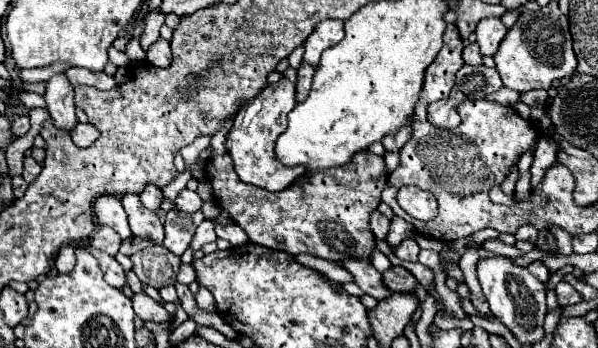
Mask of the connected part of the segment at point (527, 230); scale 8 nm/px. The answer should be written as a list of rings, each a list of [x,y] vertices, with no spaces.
[[[529,224],[521,226],[515,234],[515,238],[517,241],[525,240],[533,244],[535,244],[537,237],[538,237],[538,230]]]

